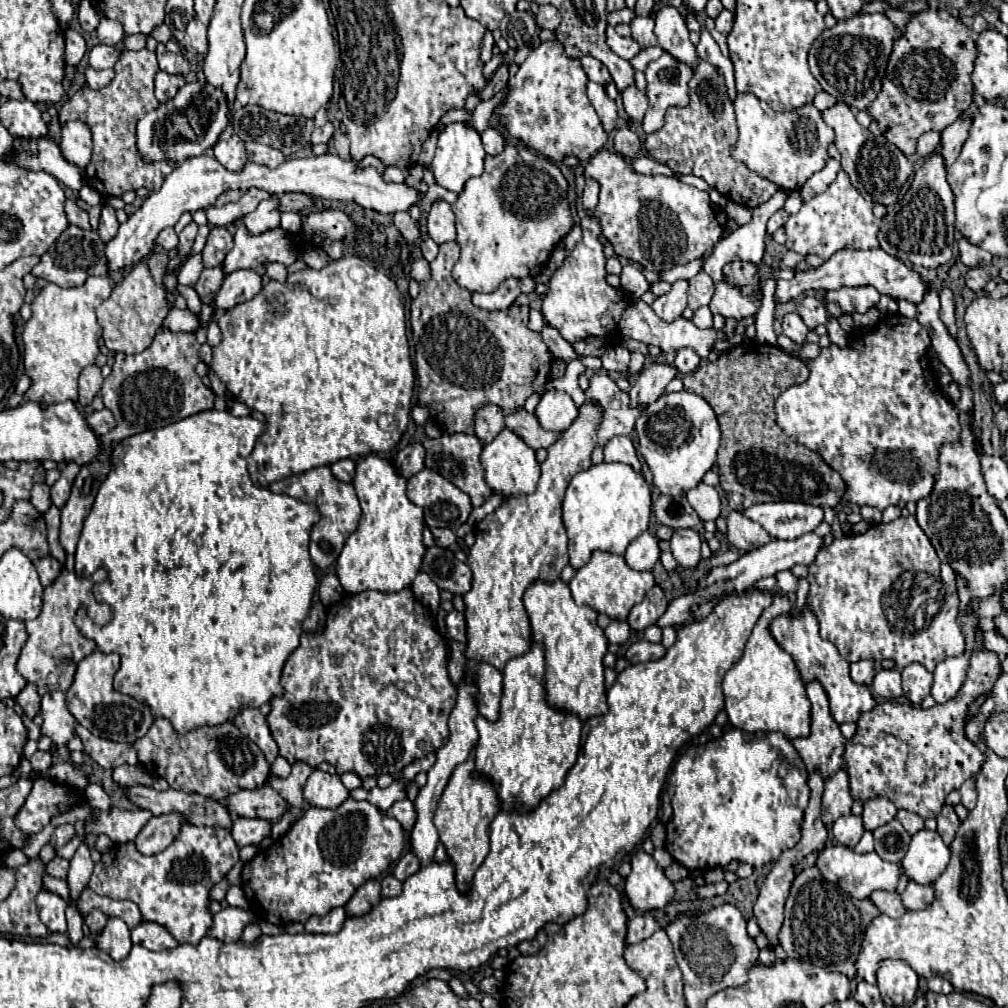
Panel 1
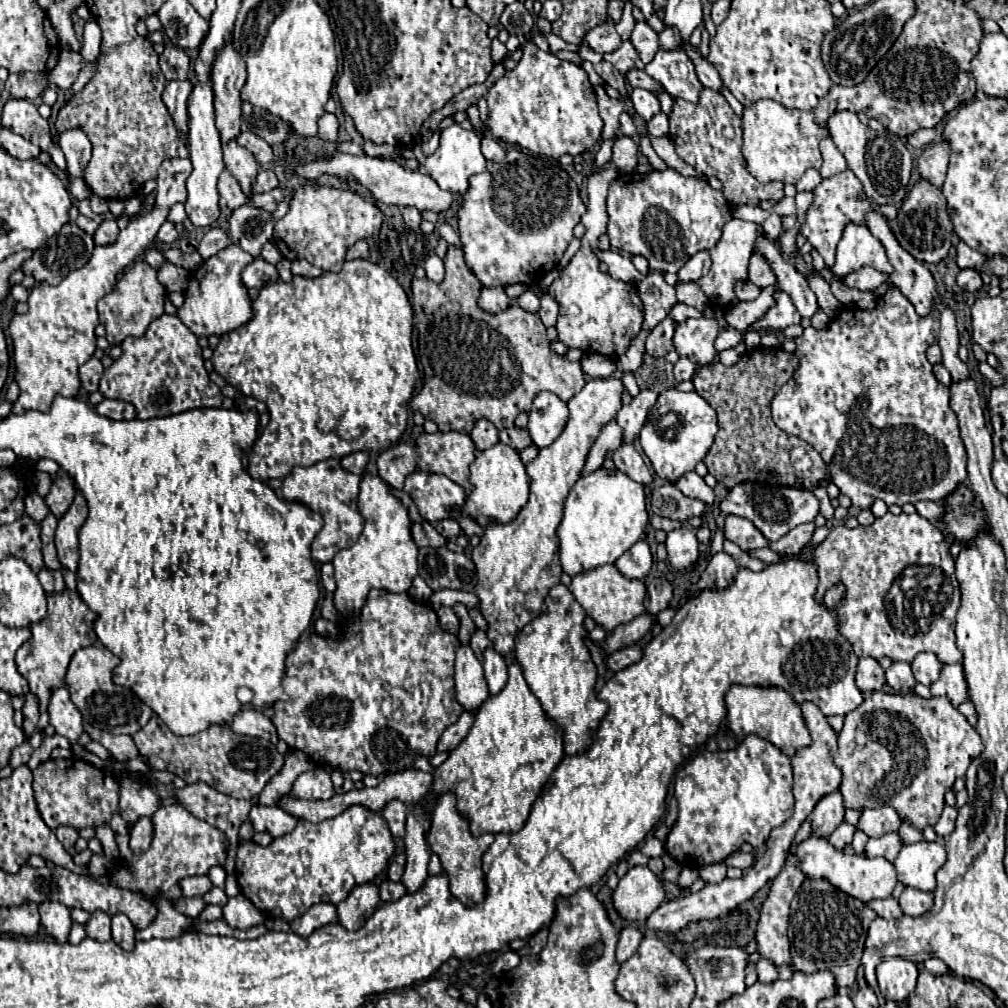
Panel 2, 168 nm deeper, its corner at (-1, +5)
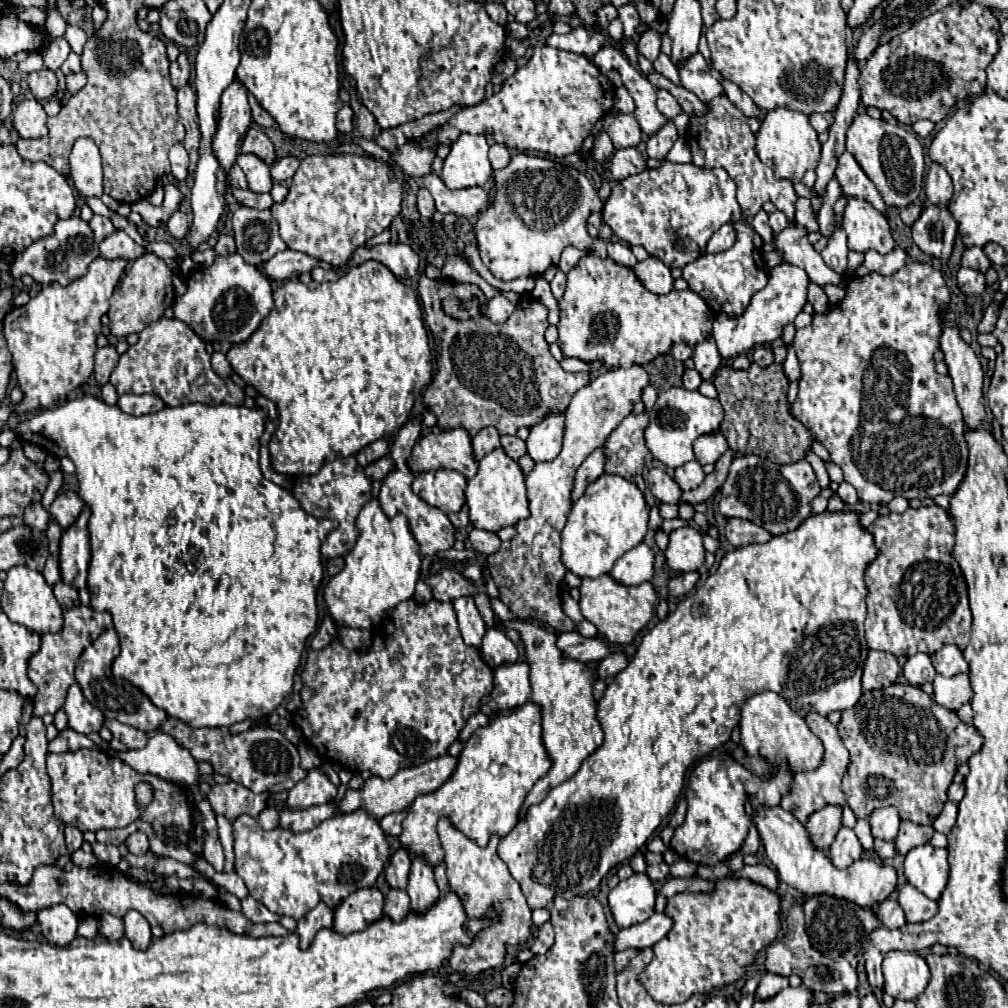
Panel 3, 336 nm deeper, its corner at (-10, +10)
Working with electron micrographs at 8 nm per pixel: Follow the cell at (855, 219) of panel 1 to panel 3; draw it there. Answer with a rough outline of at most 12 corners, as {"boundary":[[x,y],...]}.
{"boundary":[[836,229],[822,249],[830,269],[844,275],[848,245],[844,229]]}

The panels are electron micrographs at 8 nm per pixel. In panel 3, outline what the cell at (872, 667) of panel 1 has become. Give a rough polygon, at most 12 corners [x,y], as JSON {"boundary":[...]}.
{"boundary":[[870,651],[864,663],[862,689],[878,691],[900,675],[894,655]]}

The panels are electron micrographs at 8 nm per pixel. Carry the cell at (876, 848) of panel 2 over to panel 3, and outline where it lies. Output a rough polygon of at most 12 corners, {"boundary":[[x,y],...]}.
{"boundary":[[874,841],[878,857],[888,859],[896,855],[894,843]]}

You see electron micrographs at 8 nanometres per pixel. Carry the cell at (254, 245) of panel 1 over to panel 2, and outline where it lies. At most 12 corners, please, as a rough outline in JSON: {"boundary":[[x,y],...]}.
{"boundary":[[229,244],[189,278],[177,318],[195,334],[251,320],[241,270],[255,258]]}

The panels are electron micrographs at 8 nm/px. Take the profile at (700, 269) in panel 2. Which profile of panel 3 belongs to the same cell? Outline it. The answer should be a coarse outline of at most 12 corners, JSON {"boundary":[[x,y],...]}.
{"boundary":[[734,223],[722,225],[708,241],[706,253],[720,253],[734,245]]}

